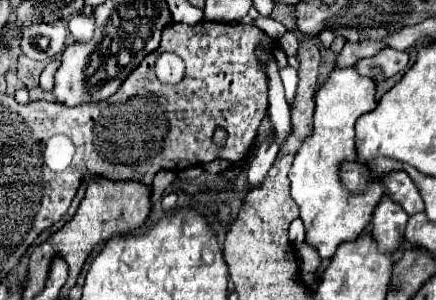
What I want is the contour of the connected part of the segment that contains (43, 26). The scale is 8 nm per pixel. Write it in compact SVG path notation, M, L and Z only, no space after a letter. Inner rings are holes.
M63 21L57 23L31 23L23 29L21 51L31 59L49 59L61 55L67 43L67 27Z

